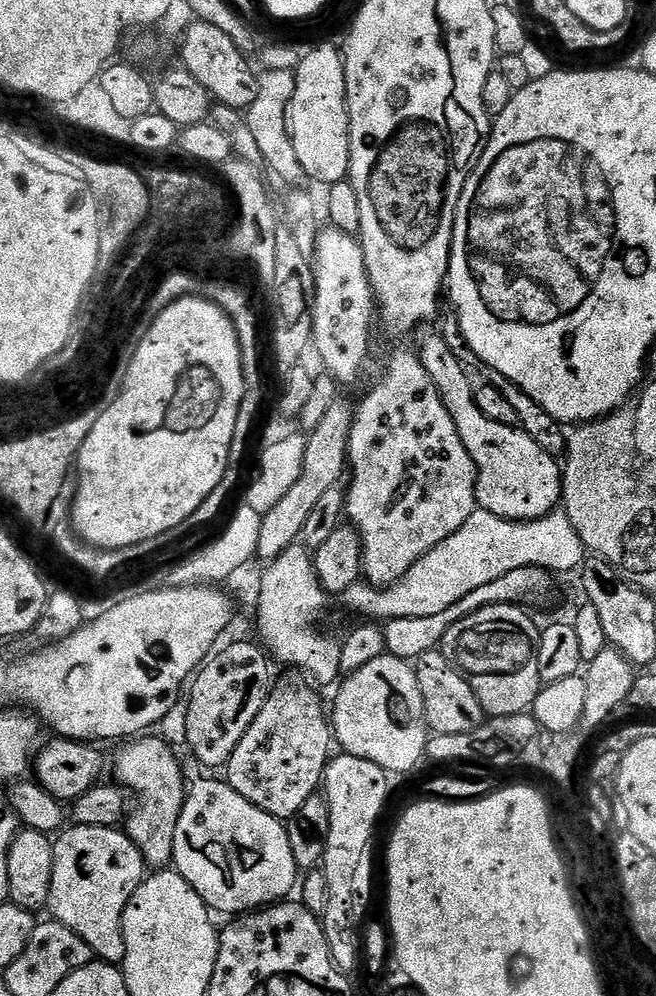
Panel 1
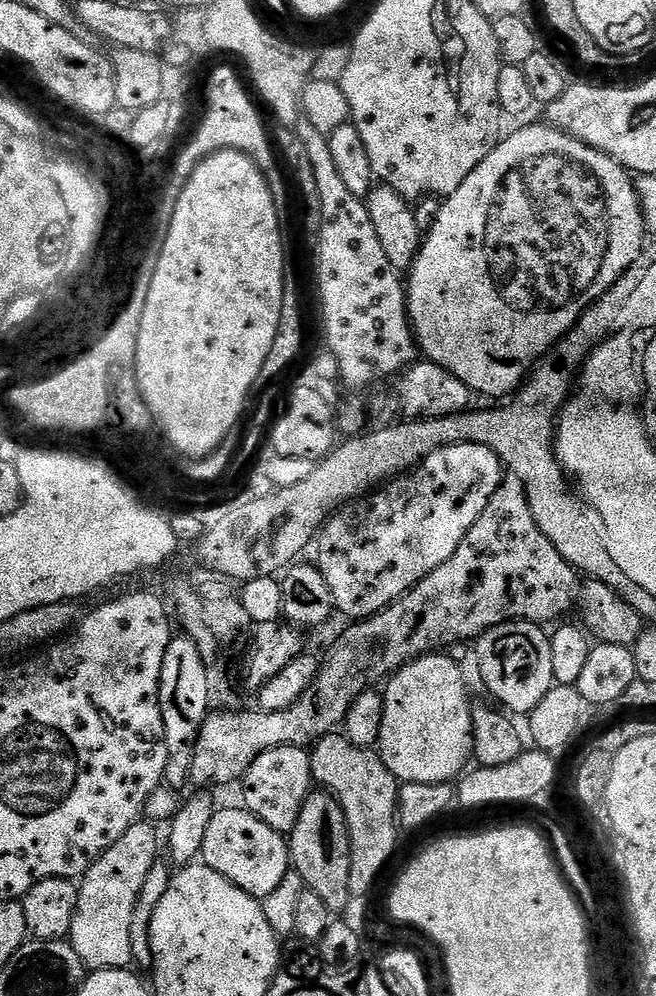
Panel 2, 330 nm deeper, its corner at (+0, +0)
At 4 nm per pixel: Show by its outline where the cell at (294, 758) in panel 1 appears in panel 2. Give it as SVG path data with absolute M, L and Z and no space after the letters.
M283 744L257 754L243 774L243 807L253 812L266 826L281 834L291 833L294 822L304 805L304 799L313 791L312 757L303 747Z

